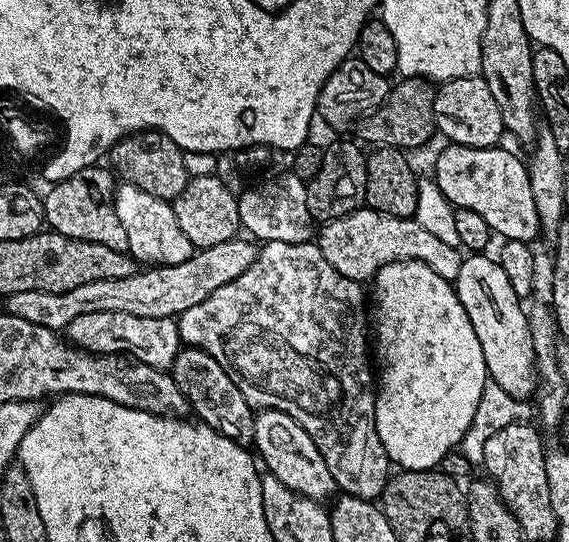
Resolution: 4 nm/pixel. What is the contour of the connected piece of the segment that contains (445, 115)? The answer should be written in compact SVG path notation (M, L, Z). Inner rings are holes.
M480 76L472 78L453 78L440 83L435 90L436 133L450 143L467 145L475 149L496 147L506 133L503 116L499 116L499 104L491 96L491 88Z

